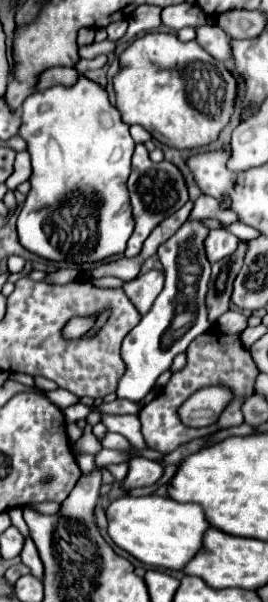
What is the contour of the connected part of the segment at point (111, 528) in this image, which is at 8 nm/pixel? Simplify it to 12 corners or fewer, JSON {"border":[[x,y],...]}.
{"border":[[123,496],[107,534],[149,566],[181,570],[209,524],[199,504]]}

